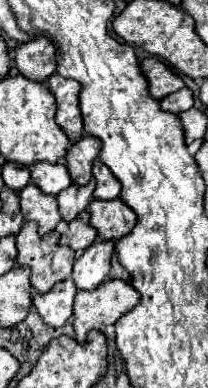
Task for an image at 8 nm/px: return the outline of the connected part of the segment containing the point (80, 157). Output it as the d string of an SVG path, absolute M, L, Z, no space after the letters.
M85 135L85 139L79 139L77 143L73 143L67 151L67 169L71 179L77 185L87 185L91 179L91 167L95 157L99 155L101 149L101 141Z

